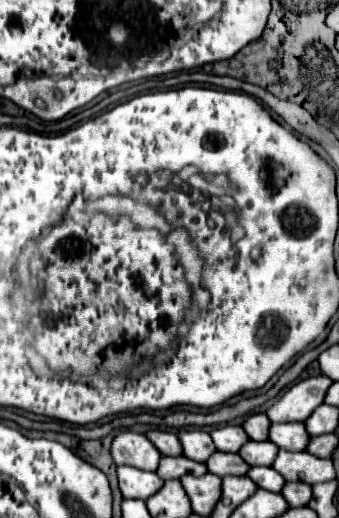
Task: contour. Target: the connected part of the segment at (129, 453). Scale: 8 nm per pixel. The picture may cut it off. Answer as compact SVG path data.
M123 430L111 442L111 458L115 464L127 464L139 470L155 472L161 454L143 434Z

